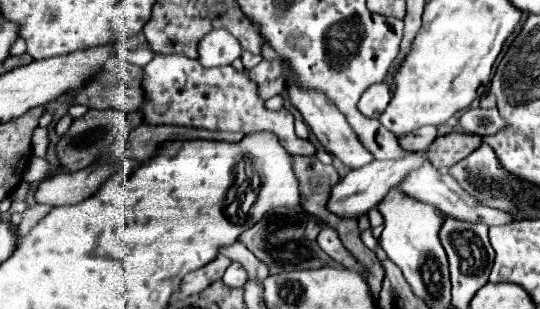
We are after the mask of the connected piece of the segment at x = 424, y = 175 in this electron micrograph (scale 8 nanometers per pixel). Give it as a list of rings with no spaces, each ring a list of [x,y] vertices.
[[[424,164],[418,172],[412,172],[402,182],[402,190],[406,194],[410,194],[414,200],[434,204],[438,210],[442,210],[442,212],[446,212],[450,216],[460,216],[460,220],[478,220],[478,222],[482,222],[486,226],[498,226],[498,224],[510,222],[510,216],[506,216],[506,212],[496,212],[494,208],[474,204],[474,200],[470,200],[470,196],[466,196],[466,192],[462,192],[462,188],[458,188],[458,182],[452,176],[438,174],[432,164]]]

